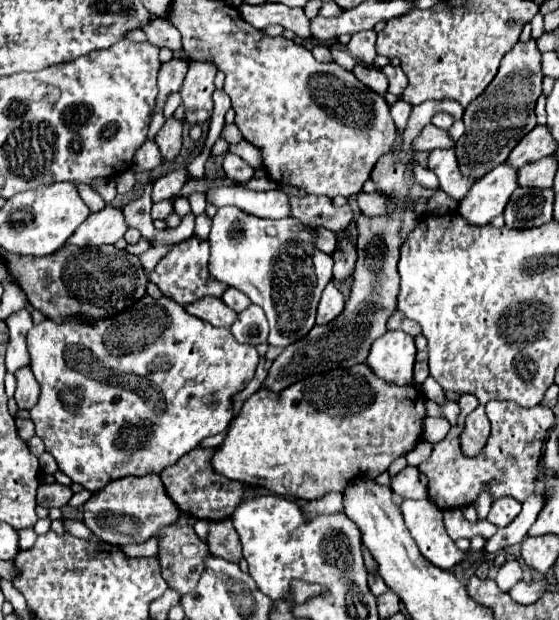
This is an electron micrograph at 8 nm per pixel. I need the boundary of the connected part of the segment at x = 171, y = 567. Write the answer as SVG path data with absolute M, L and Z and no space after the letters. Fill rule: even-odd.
M165 526L157 534L159 538L159 562L163 570L163 578L175 588L179 594L187 594L197 586L197 578L201 578L201 570L205 570L205 556L209 556L207 544L195 534L193 528L175 528ZM183 544L195 544L199 552L191 558L181 554Z

